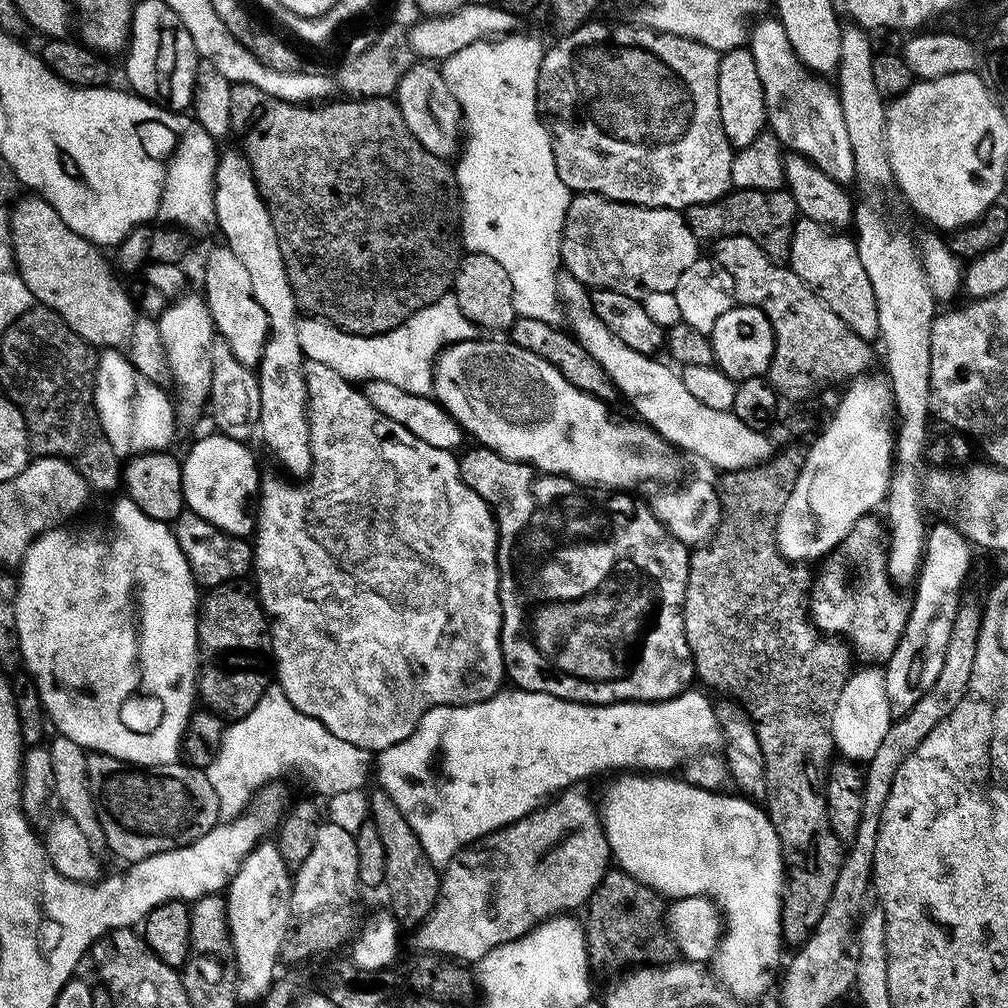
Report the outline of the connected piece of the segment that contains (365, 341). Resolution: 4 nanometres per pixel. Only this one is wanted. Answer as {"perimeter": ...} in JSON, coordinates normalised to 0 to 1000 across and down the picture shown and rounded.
{"perimeter":[[[448,290],[379,332],[347,332],[325,318],[307,313],[301,314],[296,323],[297,343],[308,359],[318,359],[350,379],[389,379],[399,387],[417,393],[430,390],[434,353],[445,342],[473,336],[475,331],[475,325],[458,312]]]}

